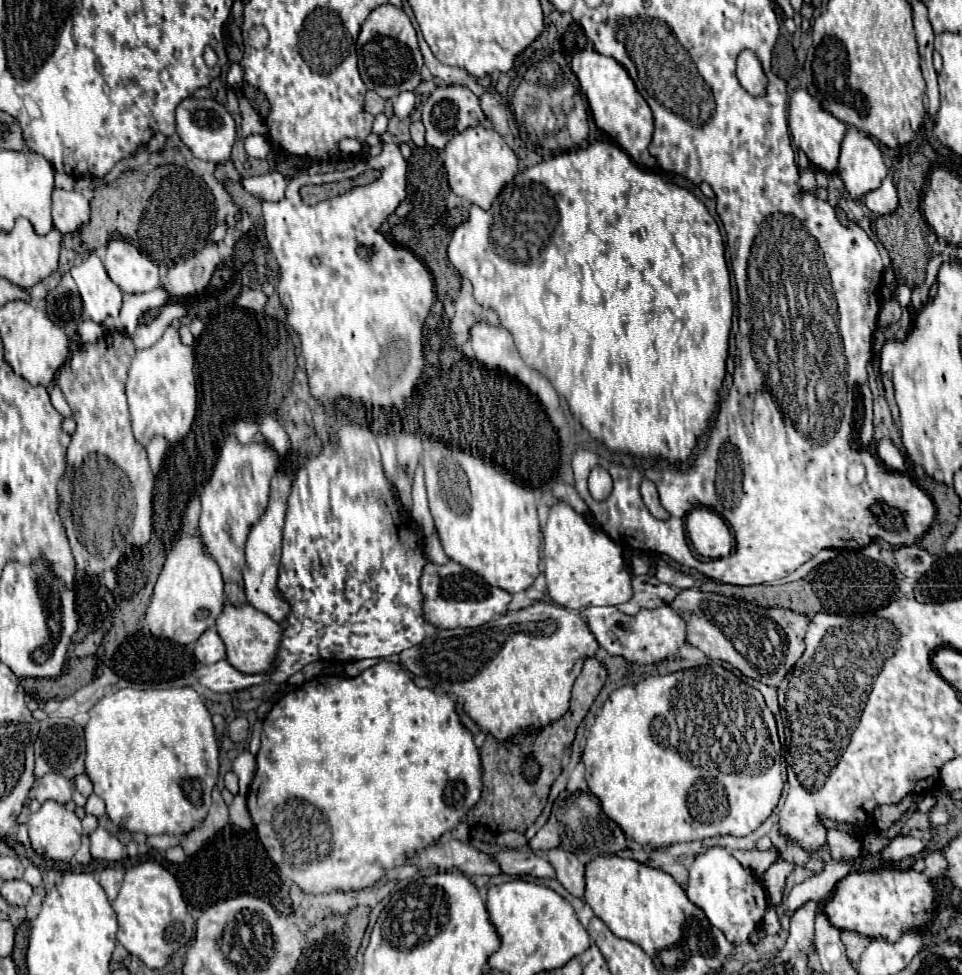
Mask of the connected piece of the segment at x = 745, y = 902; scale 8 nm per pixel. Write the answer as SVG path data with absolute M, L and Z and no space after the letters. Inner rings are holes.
M711 847L693 861L689 869L687 897L707 915L713 927L725 933L731 943L747 941L767 909L765 891L759 879L723 847Z

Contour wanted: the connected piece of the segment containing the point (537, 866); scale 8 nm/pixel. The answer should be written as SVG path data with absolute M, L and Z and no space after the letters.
M503 849L495 855L491 855L491 859L507 875L533 875L533 877L553 877L555 875L549 861L537 857L531 851Z

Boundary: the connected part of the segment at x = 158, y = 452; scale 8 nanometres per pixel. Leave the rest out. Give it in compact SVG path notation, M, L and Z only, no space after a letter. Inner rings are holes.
M153 437L151 443L147 445L147 457L149 457L149 463L151 463L153 473L159 471L161 463L163 463L165 451L167 451L167 441L163 437Z

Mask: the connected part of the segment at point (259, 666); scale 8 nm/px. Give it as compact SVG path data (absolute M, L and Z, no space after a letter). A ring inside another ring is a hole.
M225 601L223 611L217 617L215 629L227 647L227 661L235 669L243 673L265 673L271 667L275 653L277 653L277 645L281 641L281 627L279 623L271 621L265 613L257 611L249 603L235 607L233 603ZM271 629L273 629L273 637L271 637Z

